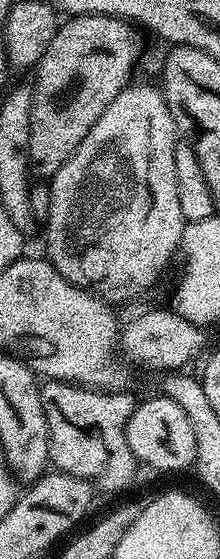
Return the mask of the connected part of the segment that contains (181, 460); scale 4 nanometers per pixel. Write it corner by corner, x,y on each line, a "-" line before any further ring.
163,397
137,402
134,413
126,425
126,441
141,464
156,471
184,471
196,462
196,442
190,417
174,401

